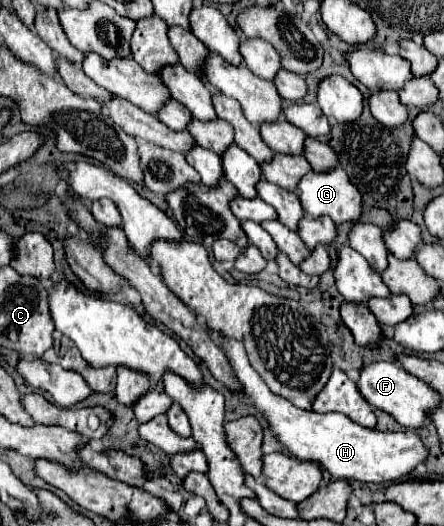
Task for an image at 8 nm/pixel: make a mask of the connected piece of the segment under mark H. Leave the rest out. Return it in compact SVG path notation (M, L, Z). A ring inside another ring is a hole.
M218 334L218 348L224 352L234 378L242 386L242 396L266 418L272 436L294 456L300 460L310 460L324 466L334 478L342 480L360 480L360 482L394 482L408 472L412 472L418 464L428 456L420 436L414 430L404 432L378 432L364 428L352 422L348 416L338 412L314 412L302 410L290 404L286 398L272 394L258 372L248 364L242 342L226 338Z

